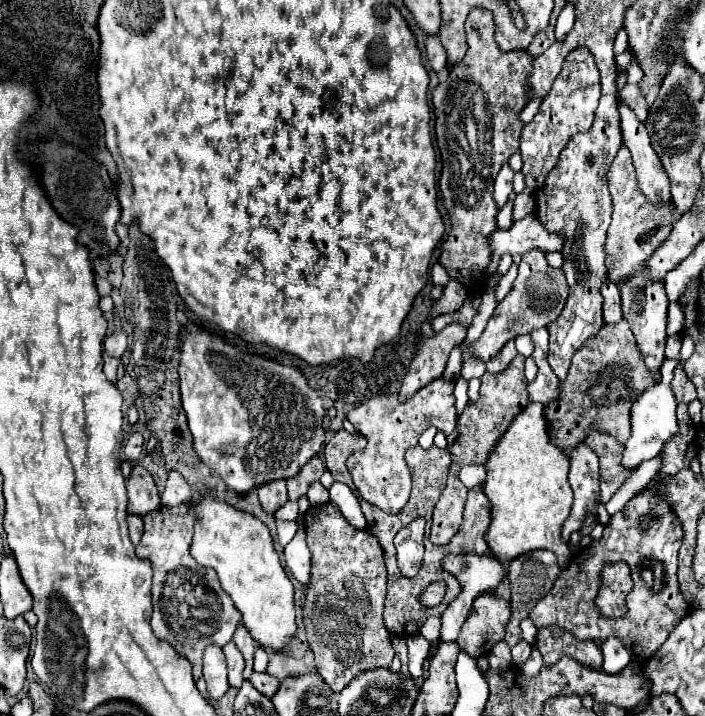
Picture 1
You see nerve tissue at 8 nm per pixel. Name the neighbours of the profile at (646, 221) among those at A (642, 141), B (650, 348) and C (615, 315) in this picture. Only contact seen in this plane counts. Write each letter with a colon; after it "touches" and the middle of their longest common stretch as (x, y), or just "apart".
A: touches (637, 182)
B: touches (632, 275)
C: touches (613, 282)

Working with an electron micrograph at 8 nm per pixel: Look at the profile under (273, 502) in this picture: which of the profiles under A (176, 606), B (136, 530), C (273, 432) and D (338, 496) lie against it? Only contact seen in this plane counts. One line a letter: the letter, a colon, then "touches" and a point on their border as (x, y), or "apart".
A: apart
B: apart
C: touches (269, 482)
D: apart

